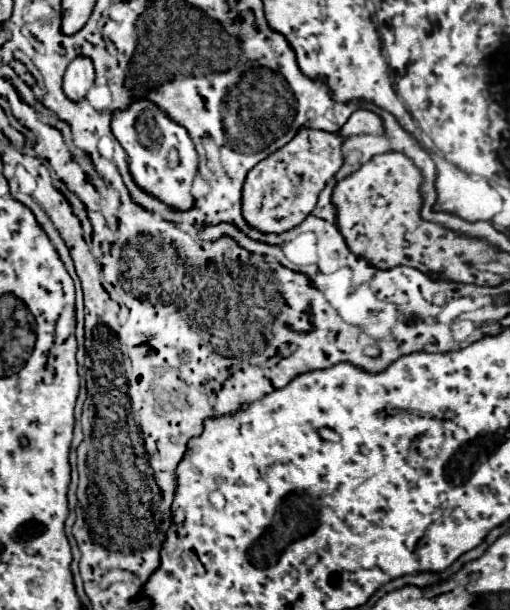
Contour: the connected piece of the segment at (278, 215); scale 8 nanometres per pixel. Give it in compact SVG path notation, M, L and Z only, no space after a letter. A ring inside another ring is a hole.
M356 109L340 131L316 131L302 128L296 136L276 153L260 161L246 177L242 191L242 215L262 233L284 233L302 223L316 207L318 195L324 185L342 167L342 143L354 135L384 135L384 121L378 113L368 109ZM272 209L272 211L270 211Z

